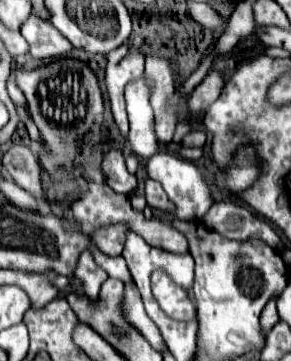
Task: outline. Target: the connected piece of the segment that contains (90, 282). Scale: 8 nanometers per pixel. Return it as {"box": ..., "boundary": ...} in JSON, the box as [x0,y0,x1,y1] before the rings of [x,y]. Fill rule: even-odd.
{"box":[73,249,108,297],"boundary":[[[91,249],[85,250],[79,257],[77,271],[73,272],[82,283],[82,292],[89,297],[97,297],[103,281],[106,281],[108,274],[95,263]]]}

